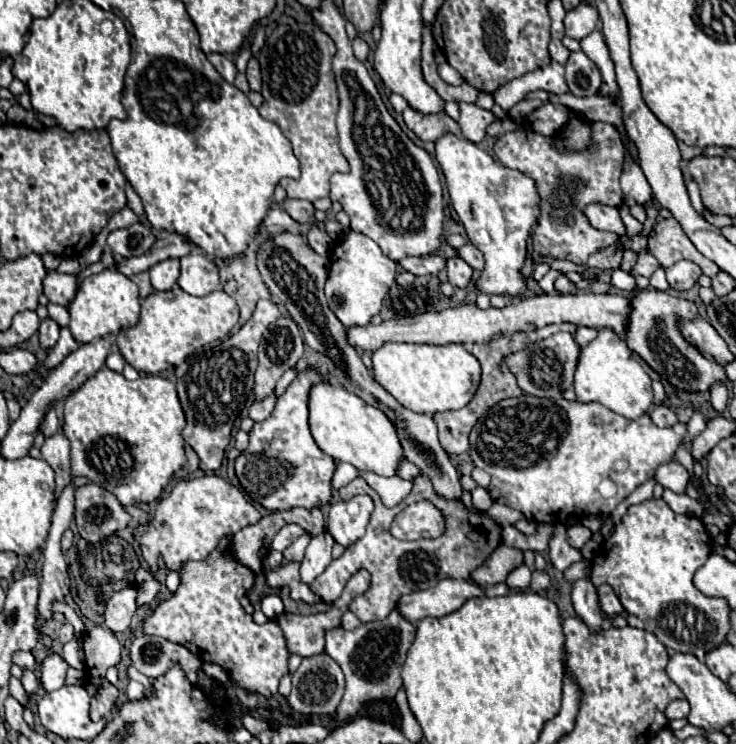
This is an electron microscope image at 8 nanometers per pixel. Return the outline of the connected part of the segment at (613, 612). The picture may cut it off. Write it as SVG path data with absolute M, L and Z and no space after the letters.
M607 584L599 586L597 594L599 594L599 606L607 616L617 616L623 612L623 606L621 606L621 602L611 586L607 586Z

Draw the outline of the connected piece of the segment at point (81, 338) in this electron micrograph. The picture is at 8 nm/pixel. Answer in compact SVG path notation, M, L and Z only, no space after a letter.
M107 268L99 274L85 278L79 284L77 296L69 306L69 314L71 314L69 330L81 344L105 336L115 336L121 328L133 326L139 320L139 286L119 270Z

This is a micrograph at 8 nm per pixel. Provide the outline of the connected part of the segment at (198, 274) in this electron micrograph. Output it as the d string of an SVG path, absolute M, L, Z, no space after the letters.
M191 252L181 258L181 276L177 284L193 296L205 296L219 288L219 268L209 256Z

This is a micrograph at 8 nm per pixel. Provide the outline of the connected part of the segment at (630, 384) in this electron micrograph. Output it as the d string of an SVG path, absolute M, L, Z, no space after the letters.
M607 328L607 338L595 338L587 348L581 350L573 390L577 394L577 402L599 402L627 420L637 420L653 406L651 378L633 358L625 340L611 332L611 328Z

